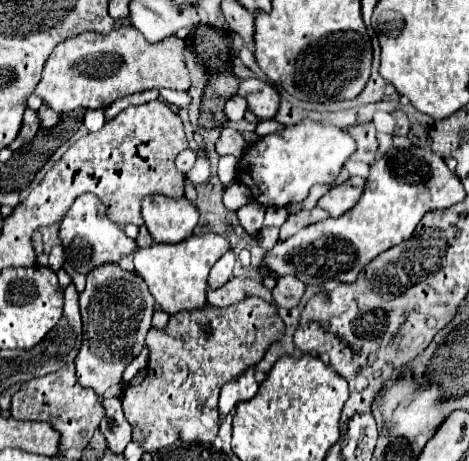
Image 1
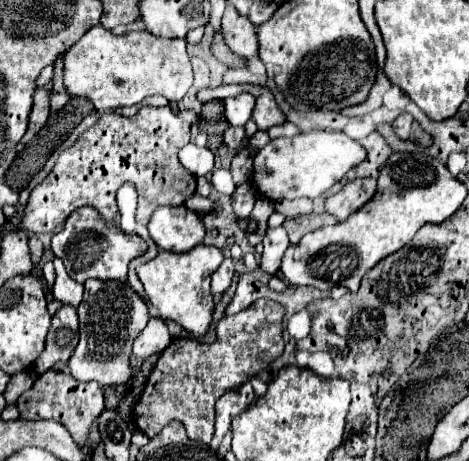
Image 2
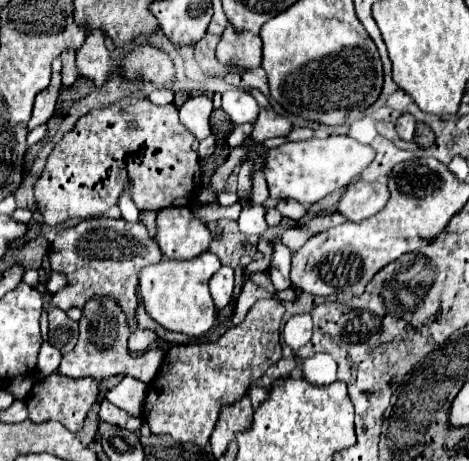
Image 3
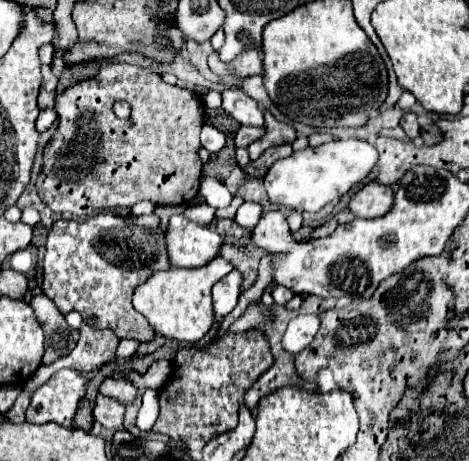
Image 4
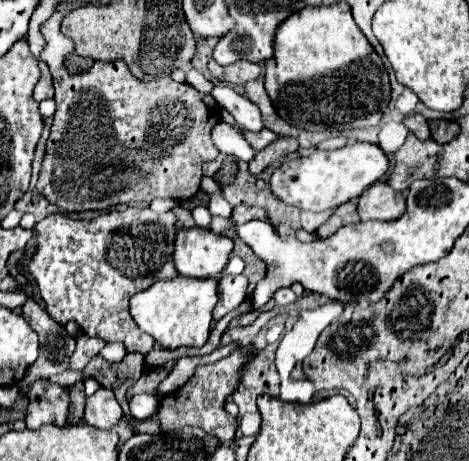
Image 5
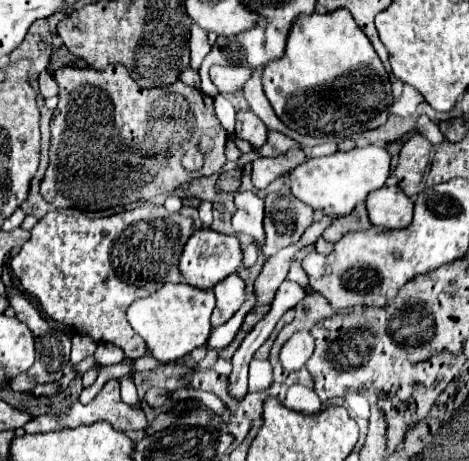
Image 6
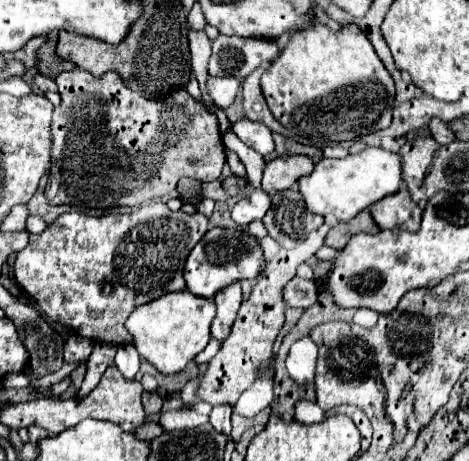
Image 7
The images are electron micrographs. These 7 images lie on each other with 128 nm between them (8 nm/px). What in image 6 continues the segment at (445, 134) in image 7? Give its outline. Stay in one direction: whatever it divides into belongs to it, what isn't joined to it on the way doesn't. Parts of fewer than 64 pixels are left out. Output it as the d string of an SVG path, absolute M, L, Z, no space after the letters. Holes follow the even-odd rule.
M420 116L420 118L418 118L418 122L416 122L416 130L418 130L424 138L428 138L432 144L440 144L440 142L444 140L442 132L438 130L436 124L432 124L432 122L428 120L428 116Z

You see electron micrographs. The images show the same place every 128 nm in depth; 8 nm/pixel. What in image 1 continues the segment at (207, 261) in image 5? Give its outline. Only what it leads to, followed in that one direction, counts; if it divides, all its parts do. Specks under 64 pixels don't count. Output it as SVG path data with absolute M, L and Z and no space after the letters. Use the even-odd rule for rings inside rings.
M152 194L142 200L142 216L154 242L176 244L188 238L198 224L196 206L182 196L180 200L168 200L168 196Z

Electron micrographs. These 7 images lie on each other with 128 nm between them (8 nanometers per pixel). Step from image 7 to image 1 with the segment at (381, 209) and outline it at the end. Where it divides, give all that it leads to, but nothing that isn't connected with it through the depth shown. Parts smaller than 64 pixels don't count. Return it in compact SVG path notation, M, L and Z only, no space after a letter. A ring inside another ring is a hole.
M352 176L352 178L344 180L342 184L336 184L334 188L330 188L318 200L318 206L322 210L326 210L328 216L340 216L340 214L350 210L358 202L358 198L362 196L364 186L366 186L366 178Z

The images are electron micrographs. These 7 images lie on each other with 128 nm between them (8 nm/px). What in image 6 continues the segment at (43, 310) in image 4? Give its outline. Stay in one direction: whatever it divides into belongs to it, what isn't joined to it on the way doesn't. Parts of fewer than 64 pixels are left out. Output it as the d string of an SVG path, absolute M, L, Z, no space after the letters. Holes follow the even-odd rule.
M20 294L10 296L10 306L16 310L16 318L22 320L22 322L32 330L34 340L36 340L36 354L38 354L34 366L32 366L28 372L24 372L24 374L20 374L20 376L16 376L16 378L10 380L12 390L14 390L14 392L24 392L24 394L28 394L28 392L32 392L32 388L38 386L38 384L58 382L58 380L64 376L64 370L66 370L66 366L68 366L68 362L70 362L70 360L68 360L70 348L72 348L70 338L68 338L64 332L50 328L50 324L42 318L42 314L38 312L38 308L36 308L30 300L26 300L24 296L20 296Z

